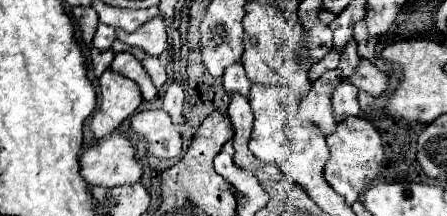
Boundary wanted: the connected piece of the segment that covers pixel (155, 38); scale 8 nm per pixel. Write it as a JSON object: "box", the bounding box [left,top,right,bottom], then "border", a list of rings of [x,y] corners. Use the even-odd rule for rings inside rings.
{"box":[117,18,167,56],"border":[[[151,18],[135,32],[117,30],[117,38],[129,46],[137,46],[151,56],[161,56],[167,50],[167,26],[161,18]]]}

